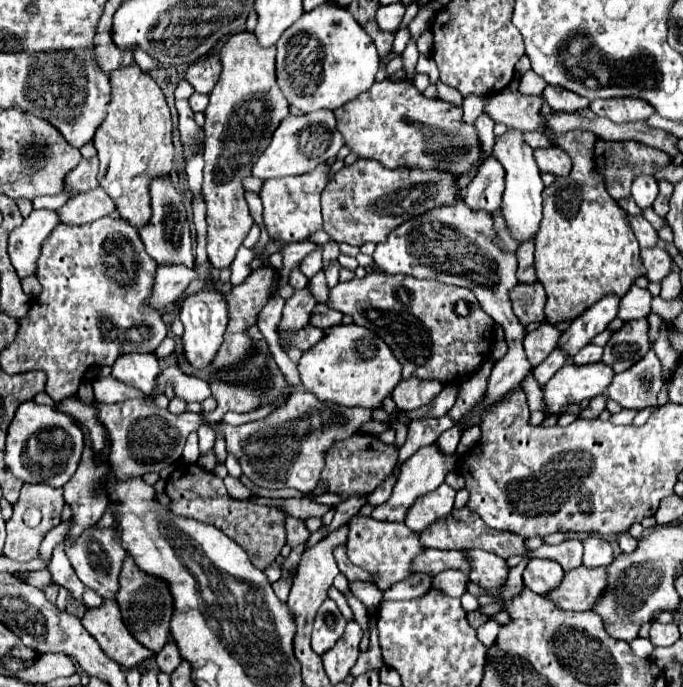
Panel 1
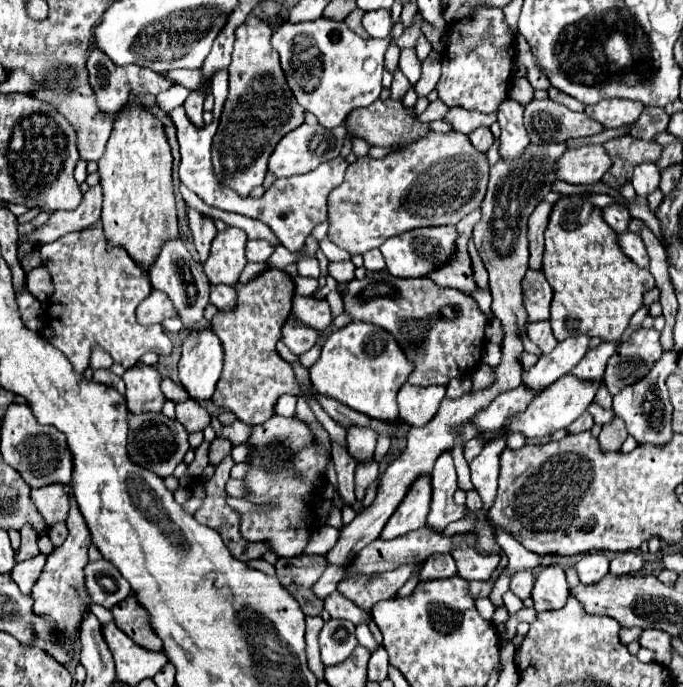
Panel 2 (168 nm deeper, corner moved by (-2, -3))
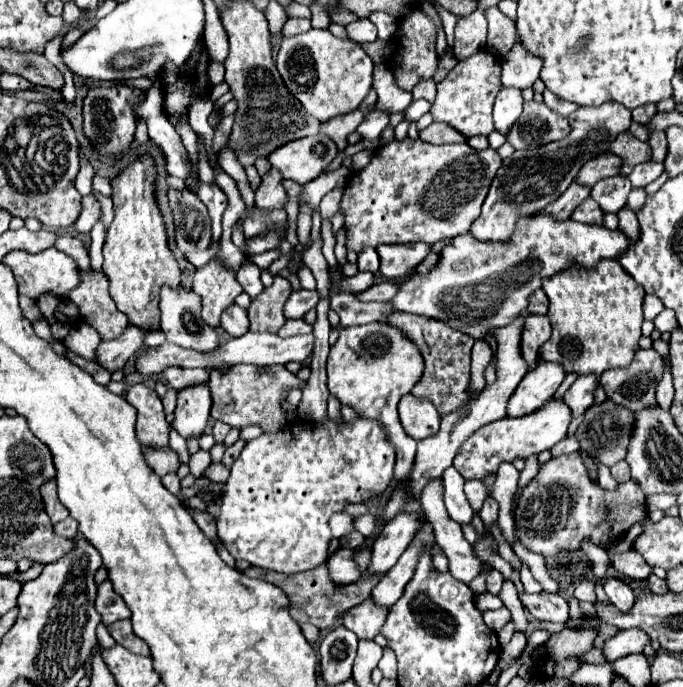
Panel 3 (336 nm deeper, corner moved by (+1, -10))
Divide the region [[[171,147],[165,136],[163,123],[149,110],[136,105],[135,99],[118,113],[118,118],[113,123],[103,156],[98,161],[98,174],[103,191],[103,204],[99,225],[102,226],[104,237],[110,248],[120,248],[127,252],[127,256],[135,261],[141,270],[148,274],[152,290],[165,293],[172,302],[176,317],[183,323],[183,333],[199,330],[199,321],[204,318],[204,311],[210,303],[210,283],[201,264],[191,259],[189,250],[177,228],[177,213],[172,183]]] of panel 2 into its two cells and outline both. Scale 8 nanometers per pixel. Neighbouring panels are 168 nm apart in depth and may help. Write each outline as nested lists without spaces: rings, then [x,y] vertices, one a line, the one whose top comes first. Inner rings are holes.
[[[135,99],[118,113],[113,123],[103,156],[98,161],[98,174],[103,191],[99,225],[110,248],[120,248],[149,273],[167,242],[180,238],[172,183],[171,147],[163,123],[149,110],[136,105]]]
[[[183,239],[171,240],[163,246],[148,273],[152,290],[165,293],[168,300],[172,302],[176,317],[179,317],[183,323],[182,329],[185,334],[199,330],[199,321],[204,318],[205,307],[210,303],[209,280],[203,272],[201,264],[194,262],[191,256]]]

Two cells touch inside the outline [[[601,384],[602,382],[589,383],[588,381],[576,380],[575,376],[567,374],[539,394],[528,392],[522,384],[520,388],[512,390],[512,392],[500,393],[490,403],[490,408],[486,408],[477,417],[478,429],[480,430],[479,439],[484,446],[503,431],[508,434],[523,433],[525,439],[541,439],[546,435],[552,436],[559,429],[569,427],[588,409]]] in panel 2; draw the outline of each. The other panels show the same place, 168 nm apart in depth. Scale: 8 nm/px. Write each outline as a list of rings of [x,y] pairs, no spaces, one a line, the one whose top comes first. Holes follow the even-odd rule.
[[[567,374],[567,376],[557,380],[555,384],[550,385],[550,388],[545,388],[543,392],[539,392],[526,409],[521,410],[521,413],[507,417],[501,428],[480,432],[479,439],[484,446],[486,443],[493,441],[503,431],[508,434],[523,433],[525,439],[541,439],[546,435],[552,436],[559,429],[569,427],[588,409],[601,384],[602,382],[589,383],[588,381],[576,380],[575,376]]]
[[[522,384],[520,388],[512,390],[512,392],[500,393],[490,403],[490,408],[486,408],[477,417],[478,429],[482,432],[501,428],[507,417],[521,413],[521,410],[526,409],[531,400],[537,395],[538,393],[528,392]]]

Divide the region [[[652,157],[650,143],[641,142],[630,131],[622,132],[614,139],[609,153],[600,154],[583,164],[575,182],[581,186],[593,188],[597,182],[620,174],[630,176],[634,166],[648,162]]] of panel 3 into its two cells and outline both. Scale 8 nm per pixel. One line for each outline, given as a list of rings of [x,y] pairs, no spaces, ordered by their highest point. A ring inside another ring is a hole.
[[[630,131],[622,132],[614,139],[609,153],[615,154],[623,161],[620,176],[627,177],[632,173],[634,166],[641,162],[648,162],[652,157],[650,143],[641,142]]]
[[[600,154],[583,164],[578,174],[575,176],[575,182],[581,186],[593,188],[597,182],[616,176],[620,173],[623,161],[615,154]]]

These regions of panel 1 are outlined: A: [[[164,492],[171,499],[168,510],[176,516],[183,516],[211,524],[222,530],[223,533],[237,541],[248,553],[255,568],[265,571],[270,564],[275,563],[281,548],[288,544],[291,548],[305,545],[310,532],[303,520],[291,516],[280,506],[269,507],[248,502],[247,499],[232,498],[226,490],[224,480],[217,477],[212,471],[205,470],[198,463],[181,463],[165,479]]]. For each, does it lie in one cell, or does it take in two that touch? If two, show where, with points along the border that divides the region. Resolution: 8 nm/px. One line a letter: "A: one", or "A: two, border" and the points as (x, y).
A: two, border (275, 509), (283, 516), (286, 542)

